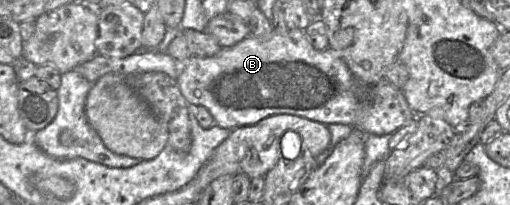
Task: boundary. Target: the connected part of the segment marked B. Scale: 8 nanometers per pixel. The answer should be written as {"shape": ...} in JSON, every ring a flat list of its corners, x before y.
{"shape":[[292,29,287,33,274,31,267,41,261,41,251,33,231,47,222,47,212,57,192,56,180,65,176,81,189,105,205,107,216,125,229,130,257,124,273,115,289,114,325,125,350,125,367,134,391,135,417,116,409,107,403,90,392,85,386,78,375,84,358,80,337,51,330,47,316,50,305,30,300,29]]}

